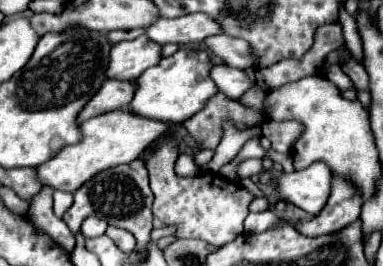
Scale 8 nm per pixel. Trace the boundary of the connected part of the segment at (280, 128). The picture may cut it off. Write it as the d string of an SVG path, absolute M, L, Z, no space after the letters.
M265 122L261 128L263 136L271 140L271 148L275 152L289 152L301 134L299 122Z

